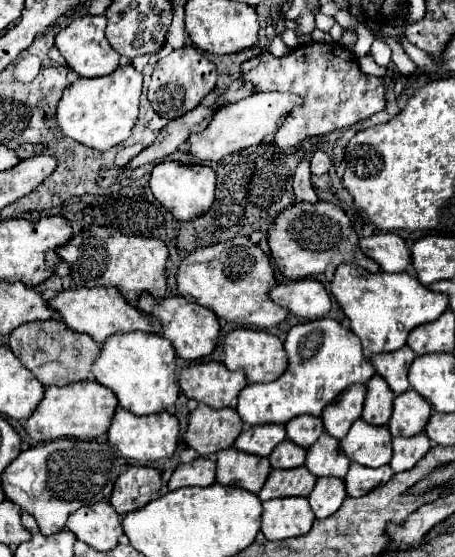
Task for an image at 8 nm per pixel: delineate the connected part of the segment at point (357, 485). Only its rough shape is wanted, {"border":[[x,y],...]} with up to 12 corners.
{"border":[[351,462],[347,494],[359,498],[393,476],[391,466],[367,468]]}

